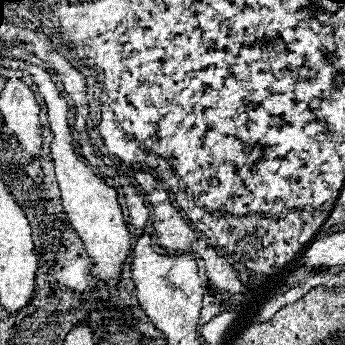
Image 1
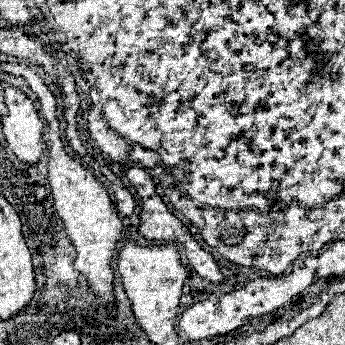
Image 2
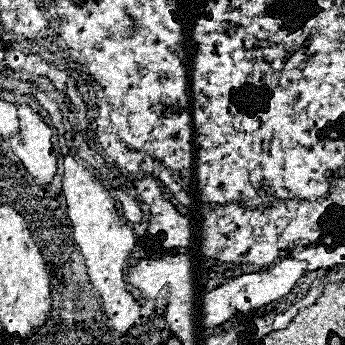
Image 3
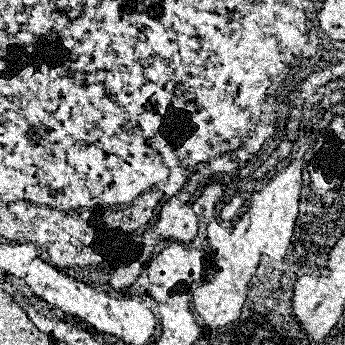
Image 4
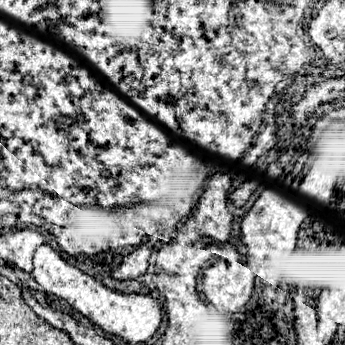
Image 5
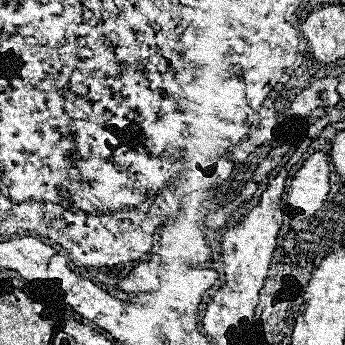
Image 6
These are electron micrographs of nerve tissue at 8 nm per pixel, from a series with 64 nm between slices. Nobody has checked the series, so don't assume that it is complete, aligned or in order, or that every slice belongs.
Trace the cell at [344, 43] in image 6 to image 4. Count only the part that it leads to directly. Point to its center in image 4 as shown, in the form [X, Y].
[342, 16]

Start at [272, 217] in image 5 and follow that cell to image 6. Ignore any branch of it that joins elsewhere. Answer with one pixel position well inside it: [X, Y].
[246, 251]

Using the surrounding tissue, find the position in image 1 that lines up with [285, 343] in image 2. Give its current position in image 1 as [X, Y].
[262, 326]

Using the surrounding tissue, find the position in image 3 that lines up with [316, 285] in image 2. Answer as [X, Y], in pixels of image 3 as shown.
[309, 277]

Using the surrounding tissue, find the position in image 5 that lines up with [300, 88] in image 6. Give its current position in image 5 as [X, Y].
[309, 93]

